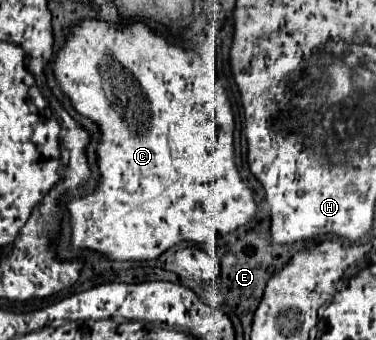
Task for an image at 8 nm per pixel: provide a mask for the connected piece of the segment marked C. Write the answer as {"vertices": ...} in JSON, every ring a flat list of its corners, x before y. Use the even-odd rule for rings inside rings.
{"vertices":[[91,19,83,21,73,29,73,33,67,37,67,43,59,49,59,55,55,59,55,75,57,83,61,85,63,93,69,95,73,107,99,123,103,131,101,145,97,149,97,159,99,159,99,171,101,171,101,183,95,193,89,195,73,195,71,201,67,203,71,211,71,227,73,227,73,247,75,249,93,249,103,255,107,255,113,261,141,261,141,259,155,259,159,257,165,249,171,245,177,245,179,241,195,241,195,243,207,243,215,235,225,235,239,225,247,225,253,221,257,207,253,201,251,189,241,181,237,167,235,167,235,155,233,155,233,111,227,101,227,95,223,87,217,83,215,75,215,65,205,63,201,57,197,57,193,51,185,51,181,47,173,47,167,39,155,35,145,23,135,21,133,25,127,25,125,29,117,29,115,25]]}

